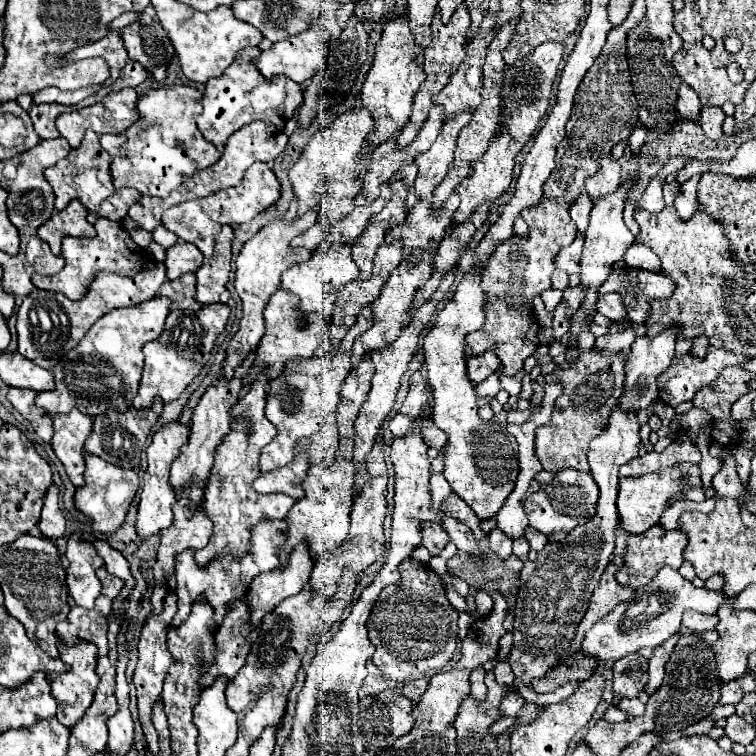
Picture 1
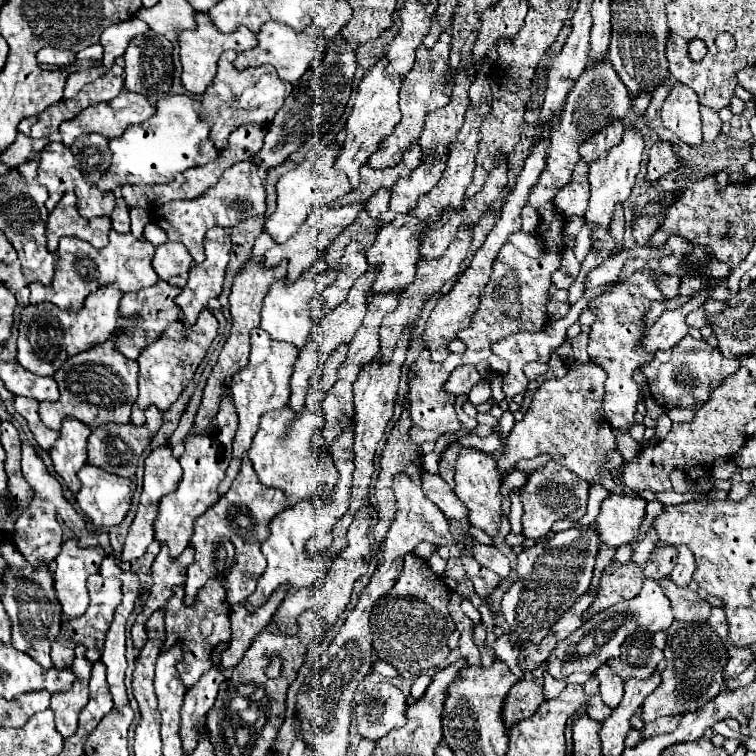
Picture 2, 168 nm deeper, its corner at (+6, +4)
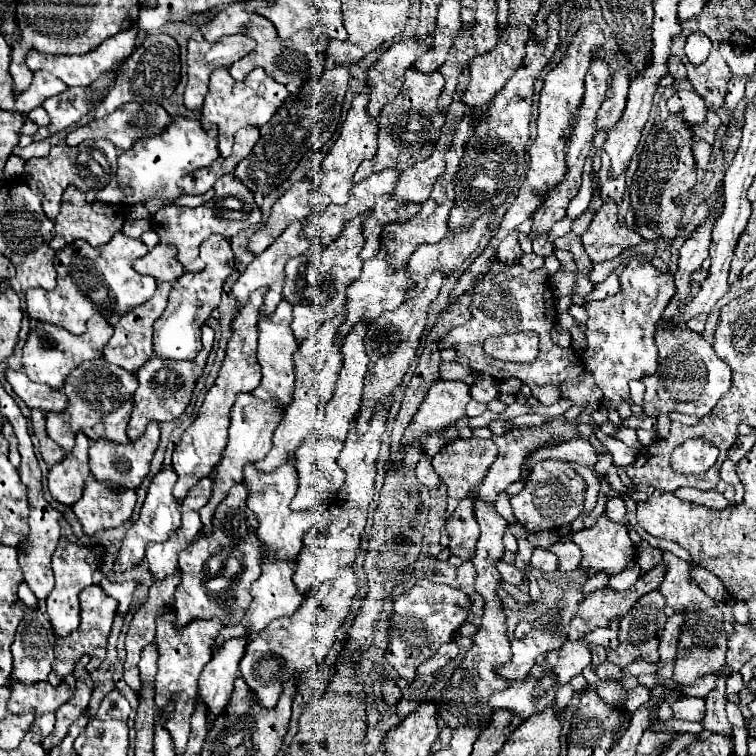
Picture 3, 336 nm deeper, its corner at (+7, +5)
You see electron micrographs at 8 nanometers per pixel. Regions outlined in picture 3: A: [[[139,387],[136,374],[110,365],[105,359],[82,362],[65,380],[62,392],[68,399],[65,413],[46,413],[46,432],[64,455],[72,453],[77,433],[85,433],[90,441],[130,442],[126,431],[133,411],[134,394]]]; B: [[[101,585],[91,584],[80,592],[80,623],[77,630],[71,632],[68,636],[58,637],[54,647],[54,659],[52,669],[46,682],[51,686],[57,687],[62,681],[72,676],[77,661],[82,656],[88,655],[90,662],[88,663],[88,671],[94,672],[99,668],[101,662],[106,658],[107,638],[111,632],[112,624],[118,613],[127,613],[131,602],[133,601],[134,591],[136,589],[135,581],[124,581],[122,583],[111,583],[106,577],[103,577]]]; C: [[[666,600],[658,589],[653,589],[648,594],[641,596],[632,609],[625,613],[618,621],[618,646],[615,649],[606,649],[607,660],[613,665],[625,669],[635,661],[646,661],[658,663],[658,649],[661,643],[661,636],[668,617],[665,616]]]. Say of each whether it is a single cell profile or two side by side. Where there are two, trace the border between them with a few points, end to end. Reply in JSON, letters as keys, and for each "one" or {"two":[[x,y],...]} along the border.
{"A":"one","B":{"two":[[101,585],[100,587],[116,601],[118,612]]},"C":"one"}

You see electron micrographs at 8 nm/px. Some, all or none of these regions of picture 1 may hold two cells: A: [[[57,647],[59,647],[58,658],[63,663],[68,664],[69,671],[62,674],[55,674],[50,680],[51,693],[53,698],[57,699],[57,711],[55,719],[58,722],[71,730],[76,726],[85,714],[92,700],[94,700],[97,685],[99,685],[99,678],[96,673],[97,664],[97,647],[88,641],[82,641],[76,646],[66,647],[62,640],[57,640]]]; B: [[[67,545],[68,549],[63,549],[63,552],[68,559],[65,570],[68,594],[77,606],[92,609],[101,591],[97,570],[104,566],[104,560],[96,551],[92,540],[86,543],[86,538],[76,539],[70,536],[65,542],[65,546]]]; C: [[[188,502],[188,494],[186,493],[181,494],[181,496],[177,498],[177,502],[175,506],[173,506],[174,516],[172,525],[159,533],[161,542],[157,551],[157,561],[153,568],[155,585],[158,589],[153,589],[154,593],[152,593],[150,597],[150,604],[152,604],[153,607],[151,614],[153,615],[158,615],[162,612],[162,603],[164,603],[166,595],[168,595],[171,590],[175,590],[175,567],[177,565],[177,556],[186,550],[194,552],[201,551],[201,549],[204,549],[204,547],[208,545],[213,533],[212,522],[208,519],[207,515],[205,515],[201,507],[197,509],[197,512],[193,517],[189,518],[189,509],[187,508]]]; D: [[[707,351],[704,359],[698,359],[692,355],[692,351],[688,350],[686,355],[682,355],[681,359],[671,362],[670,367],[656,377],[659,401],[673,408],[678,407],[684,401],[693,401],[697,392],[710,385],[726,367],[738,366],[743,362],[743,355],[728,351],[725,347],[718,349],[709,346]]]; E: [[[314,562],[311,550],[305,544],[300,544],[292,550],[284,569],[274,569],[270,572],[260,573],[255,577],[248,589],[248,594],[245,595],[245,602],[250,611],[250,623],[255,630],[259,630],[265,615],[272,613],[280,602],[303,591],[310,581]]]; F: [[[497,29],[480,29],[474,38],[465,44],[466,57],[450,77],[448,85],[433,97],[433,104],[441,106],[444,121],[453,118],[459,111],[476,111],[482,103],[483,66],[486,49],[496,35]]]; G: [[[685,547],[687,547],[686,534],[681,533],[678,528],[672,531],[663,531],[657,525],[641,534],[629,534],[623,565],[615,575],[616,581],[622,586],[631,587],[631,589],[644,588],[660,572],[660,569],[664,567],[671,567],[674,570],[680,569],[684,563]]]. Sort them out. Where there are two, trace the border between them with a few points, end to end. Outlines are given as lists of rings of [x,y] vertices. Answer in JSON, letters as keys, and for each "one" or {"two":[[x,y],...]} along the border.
{"A":"one","B":"one","C":"one","D":"one","E":"one","F":"one","G":"one"}

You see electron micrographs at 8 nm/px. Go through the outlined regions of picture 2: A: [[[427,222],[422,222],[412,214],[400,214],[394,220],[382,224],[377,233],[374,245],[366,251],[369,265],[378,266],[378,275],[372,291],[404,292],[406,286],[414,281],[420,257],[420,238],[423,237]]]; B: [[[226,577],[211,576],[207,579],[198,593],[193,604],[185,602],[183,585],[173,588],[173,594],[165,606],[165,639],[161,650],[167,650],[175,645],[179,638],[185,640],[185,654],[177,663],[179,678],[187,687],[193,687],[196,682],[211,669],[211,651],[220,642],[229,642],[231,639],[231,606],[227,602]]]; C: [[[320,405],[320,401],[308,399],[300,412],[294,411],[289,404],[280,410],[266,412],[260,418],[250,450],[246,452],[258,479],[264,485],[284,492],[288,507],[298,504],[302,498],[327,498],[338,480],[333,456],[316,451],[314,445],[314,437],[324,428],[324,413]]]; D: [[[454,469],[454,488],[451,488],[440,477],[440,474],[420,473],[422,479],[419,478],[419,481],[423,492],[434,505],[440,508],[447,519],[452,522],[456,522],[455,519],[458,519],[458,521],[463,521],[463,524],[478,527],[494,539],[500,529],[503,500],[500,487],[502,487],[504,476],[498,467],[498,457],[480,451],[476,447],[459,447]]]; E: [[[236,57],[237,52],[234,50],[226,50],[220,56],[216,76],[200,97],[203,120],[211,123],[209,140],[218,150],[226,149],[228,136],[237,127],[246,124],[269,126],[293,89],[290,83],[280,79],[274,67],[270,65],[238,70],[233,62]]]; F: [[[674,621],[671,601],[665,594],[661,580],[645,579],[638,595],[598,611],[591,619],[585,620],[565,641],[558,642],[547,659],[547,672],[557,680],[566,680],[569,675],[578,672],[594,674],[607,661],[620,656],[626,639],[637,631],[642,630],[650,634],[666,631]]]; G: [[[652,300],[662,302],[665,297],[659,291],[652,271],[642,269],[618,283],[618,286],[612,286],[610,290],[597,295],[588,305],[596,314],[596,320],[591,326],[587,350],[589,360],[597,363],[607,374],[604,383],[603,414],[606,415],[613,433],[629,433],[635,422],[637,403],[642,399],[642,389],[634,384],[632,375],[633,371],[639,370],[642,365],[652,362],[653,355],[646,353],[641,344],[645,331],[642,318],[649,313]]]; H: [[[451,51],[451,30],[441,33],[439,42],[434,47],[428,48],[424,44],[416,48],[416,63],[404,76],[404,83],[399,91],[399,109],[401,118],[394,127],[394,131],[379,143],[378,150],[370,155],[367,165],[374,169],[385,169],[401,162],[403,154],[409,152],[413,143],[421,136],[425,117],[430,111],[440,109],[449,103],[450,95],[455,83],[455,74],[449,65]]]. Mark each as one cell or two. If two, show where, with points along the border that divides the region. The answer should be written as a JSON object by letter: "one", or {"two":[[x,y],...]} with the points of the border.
{"A":"one","B":"one","C":"one","D":{"two":[[453,488],[452,490],[468,512],[466,522]]},"E":"one","F":"one","G":"one","H":"one"}

